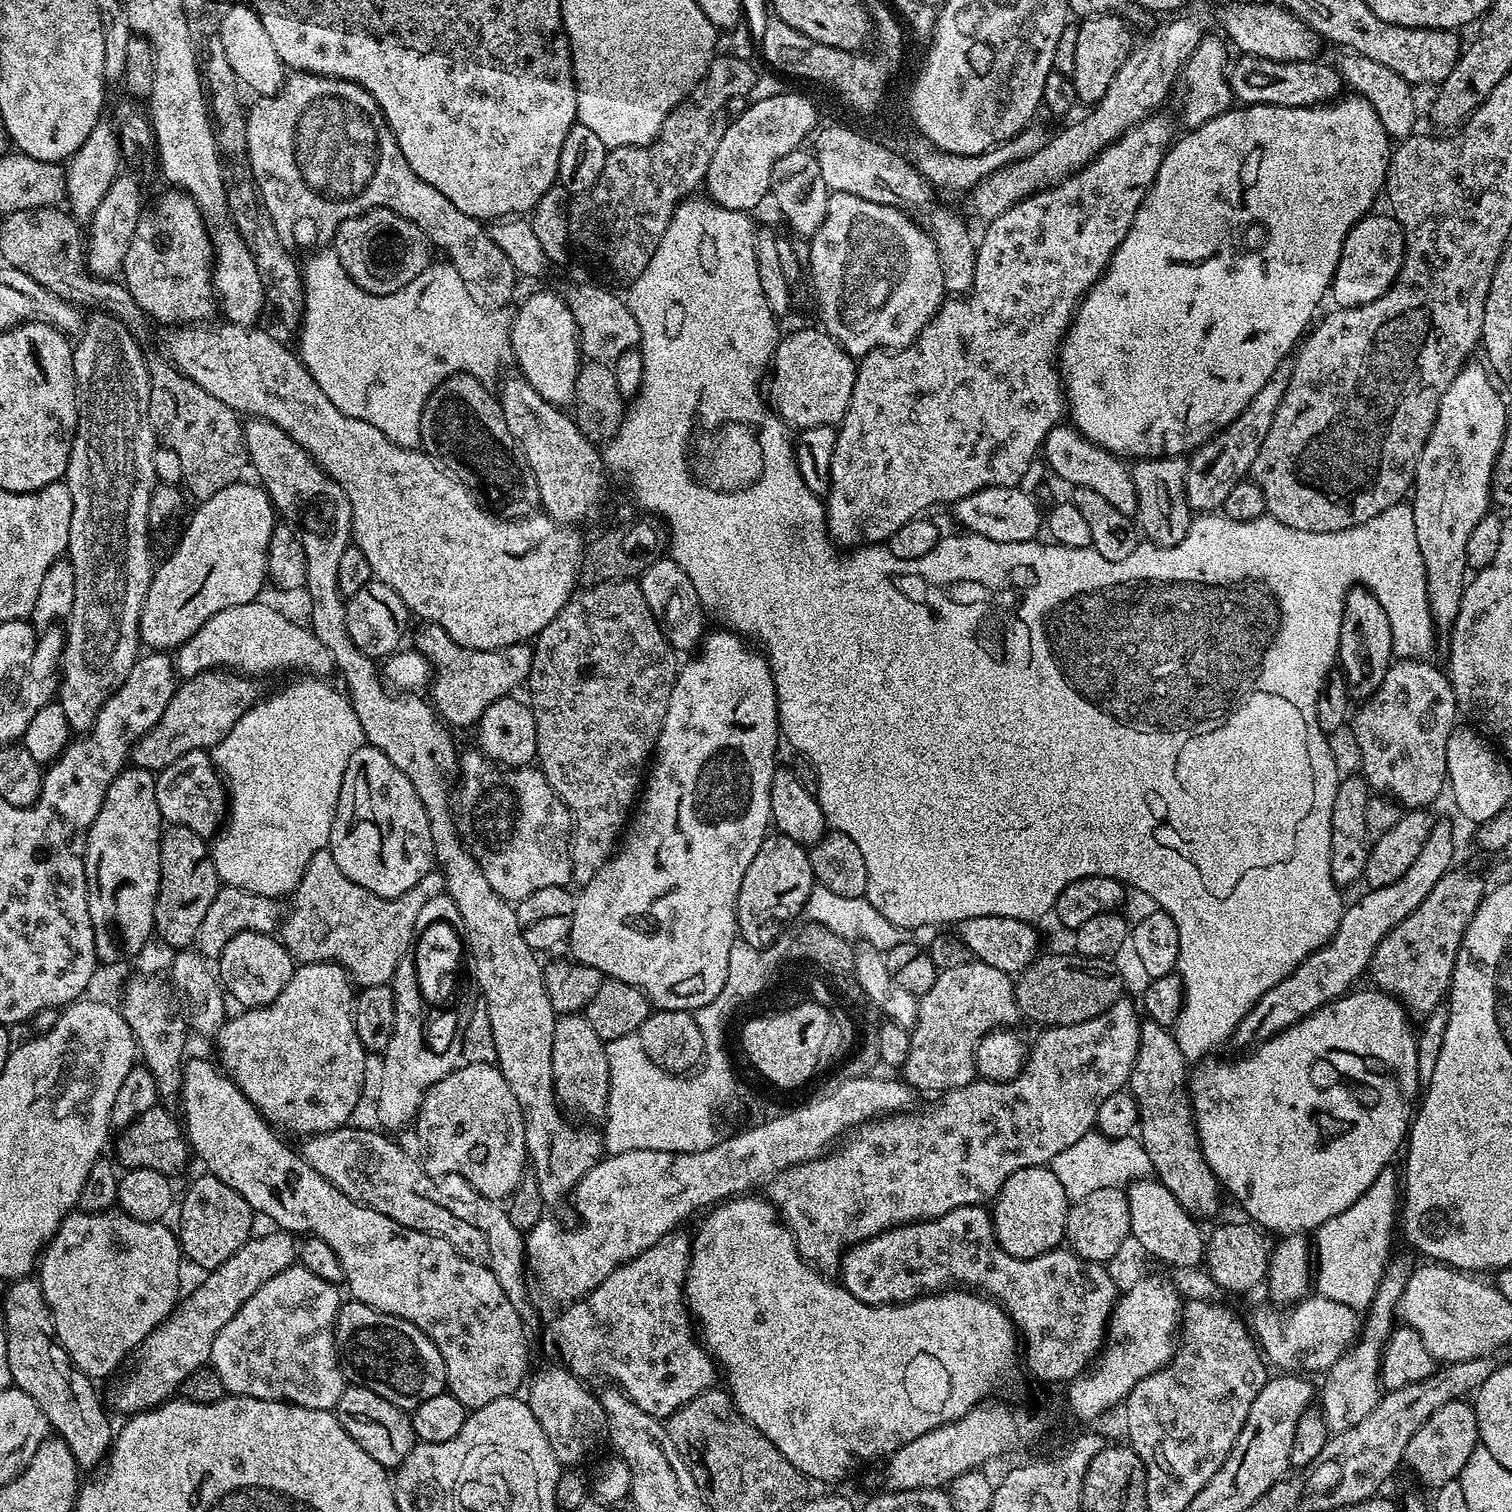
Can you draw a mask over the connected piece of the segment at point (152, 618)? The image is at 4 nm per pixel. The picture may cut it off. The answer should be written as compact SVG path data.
M237 482L226 486L225 489L219 490L209 500L199 501L196 513L188 520L188 525L184 528L184 533L180 536L180 541L176 544L176 549L165 558L164 561L155 565L152 573L152 581L148 587L148 593L144 599L144 605L140 611L140 643L148 650L176 650L180 645L186 643L203 624L210 622L210 618L214 618L214 614L218 614L222 610L226 610L230 606L238 606L239 604L253 603L259 597L259 594L266 587L266 577L268 574L268 547L270 546L270 534L272 529L278 523L278 513L272 507L272 499L268 497L263 487L257 486L255 483L244 484L245 482Z

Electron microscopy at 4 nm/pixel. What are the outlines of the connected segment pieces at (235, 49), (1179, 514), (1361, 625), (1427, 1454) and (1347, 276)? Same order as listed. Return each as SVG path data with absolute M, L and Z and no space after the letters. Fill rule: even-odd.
M251 3L232 4L228 9L223 9L220 33L226 59L230 61L230 70L234 70L237 81L247 91L249 88L257 92L257 97L278 95L286 79L286 66L278 58L278 50L274 50L274 42L270 42L270 34L266 34L266 26L262 26L262 18L258 18Z
M1159 456L1153 460L1137 459L1131 465L1134 486L1138 494L1135 523L1145 541L1159 544L1161 548L1173 548L1186 538L1188 527L1194 516L1188 507L1184 474L1188 471L1188 460L1179 456Z
M1353 586L1344 595L1342 626L1338 642L1338 667L1348 684L1348 694L1353 701L1363 702L1378 690L1386 670L1394 662L1390 618L1386 618L1384 607L1374 593L1363 586Z
M1467 1399L1446 1402L1446 1406L1438 1406L1438 1410L1434 1410L1434 1414L1430 1414L1430 1418L1426 1418L1426 1422L1422 1422L1422 1426L1418 1426L1414 1438L1410 1438L1410 1442L1406 1446L1403 1463L1406 1465L1406 1468L1408 1464L1409 1470L1429 1490L1435 1490L1446 1482L1459 1480L1461 1470L1464 1469L1470 1454L1474 1454L1474 1450L1479 1444L1480 1431L1478 1430L1478 1418L1476 1417L1475 1407Z
M1391 214L1364 216L1346 234L1340 261L1332 279L1330 300L1336 308L1353 308L1374 302L1392 285L1404 261L1404 231Z

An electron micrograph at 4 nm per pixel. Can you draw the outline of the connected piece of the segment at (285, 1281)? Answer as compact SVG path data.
M299 1266L274 1274L266 1286L254 1290L254 1294L246 1298L242 1310L238 1310L214 1338L210 1364L222 1378L225 1393L259 1400L283 1400L286 1404L314 1410L335 1409L346 1387L346 1372L336 1347L336 1315L342 1303L340 1290L337 1285Z

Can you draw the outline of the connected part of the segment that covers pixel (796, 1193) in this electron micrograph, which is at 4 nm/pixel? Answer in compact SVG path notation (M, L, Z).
M1122 998L1118 1002L1114 1002L1114 1006L1110 1006L1110 1010L1098 1014L1098 1018L1090 1018L1086 1022L1078 1022L1074 1026L1045 1027L1041 1031L1044 1033L1033 1044L1030 1044L1024 1067L1012 1080L992 1081L977 1078L971 1084L943 1093L937 1099L940 1100L937 1104L932 1104L929 1108L922 1109L921 1112L909 1110L870 1120L867 1124L860 1125L855 1135L848 1138L853 1138L853 1140L845 1139L843 1143L833 1147L827 1154L819 1156L817 1160L808 1160L805 1164L796 1164L793 1168L787 1168L785 1172L779 1172L767 1185L767 1188L769 1187L768 1193L766 1193L767 1199L776 1207L782 1223L792 1231L792 1236L796 1240L796 1249L800 1251L800 1255L804 1257L807 1263L815 1266L824 1274L831 1273L828 1272L831 1268L832 1271L839 1269L840 1259L844 1257L845 1252L852 1245L882 1234L888 1228L896 1228L899 1224L914 1224L917 1220L937 1220L942 1214L946 1214L950 1210L958 1210L962 1206L983 1205L998 1195L1000 1187L1004 1185L1006 1178L1010 1178L1010 1174L1023 1168L1051 1165L1052 1159L1058 1154L1062 1154L1062 1150L1066 1150L1066 1146L1074 1146L1074 1142L1078 1142L1078 1138L1082 1138L1087 1132L1093 1131L1097 1127L1096 1119L1100 1113L1102 1102L1106 1102L1106 1098L1110 1098L1116 1092L1121 1091L1128 1083L1138 1054L1138 1034L1140 1033L1141 1019L1142 1016L1137 1005L1135 1008L1128 1001L1128 998Z

